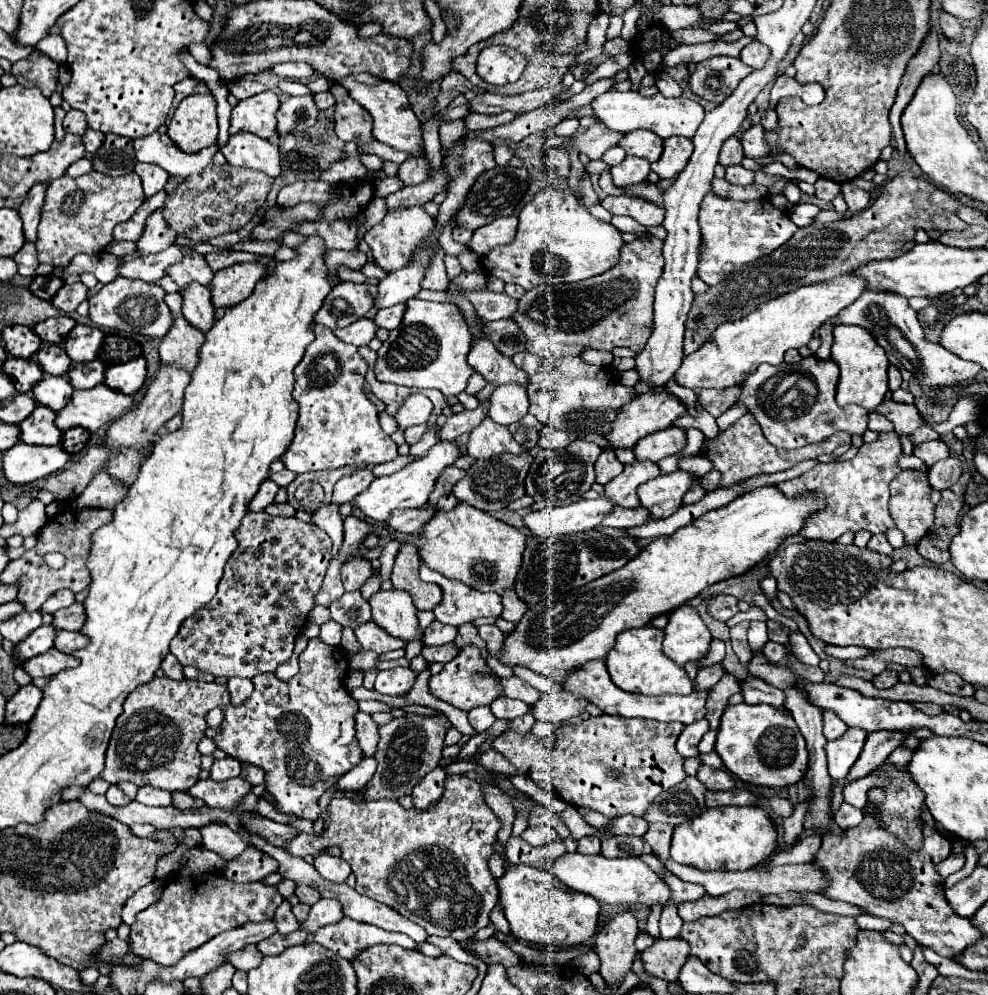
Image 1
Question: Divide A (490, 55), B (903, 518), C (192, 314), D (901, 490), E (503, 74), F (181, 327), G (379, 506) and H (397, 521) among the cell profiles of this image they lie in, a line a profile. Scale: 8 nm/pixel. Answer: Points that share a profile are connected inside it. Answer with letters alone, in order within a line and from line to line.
A E
B D
C
F
G
H

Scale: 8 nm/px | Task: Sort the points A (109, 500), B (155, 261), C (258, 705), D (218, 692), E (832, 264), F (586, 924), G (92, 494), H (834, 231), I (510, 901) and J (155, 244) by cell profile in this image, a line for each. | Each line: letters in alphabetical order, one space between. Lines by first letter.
A G
B
C
D
E H
F I
J

